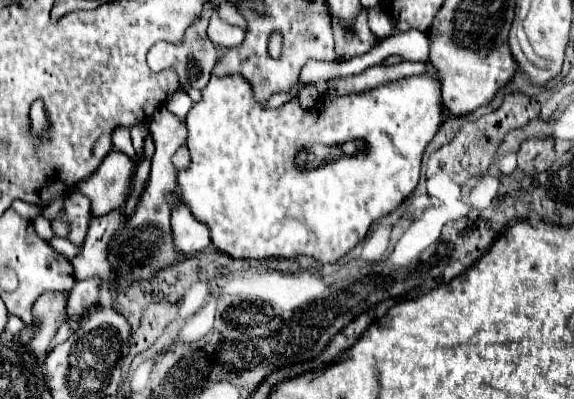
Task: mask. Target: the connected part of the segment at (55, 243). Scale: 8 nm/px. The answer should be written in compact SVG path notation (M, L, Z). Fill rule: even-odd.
M53 237L50 245L61 255L71 260L79 254L80 249L75 247L67 238Z

